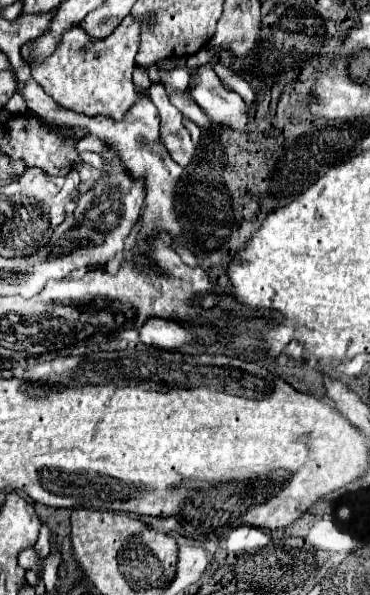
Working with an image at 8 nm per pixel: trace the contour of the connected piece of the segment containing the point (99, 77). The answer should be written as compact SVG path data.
M126 17L118 29L104 41L92 41L82 33L82 29L72 27L64 31L54 53L42 61L30 59L32 77L64 109L82 113L86 117L94 115L110 115L114 119L122 119L126 109L136 101L136 89L132 83L134 57L140 45L138 37L138 21Z

